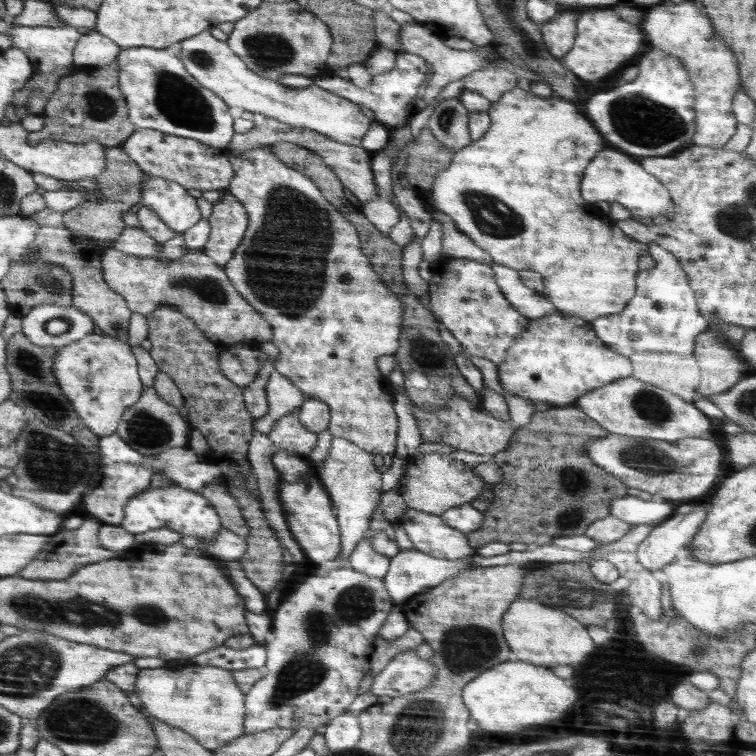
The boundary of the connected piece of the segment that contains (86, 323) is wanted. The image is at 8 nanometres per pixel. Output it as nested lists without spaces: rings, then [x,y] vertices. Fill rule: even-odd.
[[[35,306],[30,314],[21,317],[23,336],[37,345],[68,346],[95,333],[92,317],[70,306]]]

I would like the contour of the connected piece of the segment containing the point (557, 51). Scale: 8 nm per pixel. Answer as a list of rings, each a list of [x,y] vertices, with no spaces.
[[[561,9],[554,18],[541,26],[546,48],[559,60],[574,46],[580,12],[581,10]]]

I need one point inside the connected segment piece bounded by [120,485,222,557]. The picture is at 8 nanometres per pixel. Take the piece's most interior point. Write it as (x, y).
(187, 511)

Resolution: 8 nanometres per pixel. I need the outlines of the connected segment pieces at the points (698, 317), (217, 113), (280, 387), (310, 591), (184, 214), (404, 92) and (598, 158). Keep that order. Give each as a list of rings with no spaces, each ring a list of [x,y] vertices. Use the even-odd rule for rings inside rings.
[[[648,243],[647,246],[656,266],[652,270],[638,271],[636,292],[622,312],[596,318],[591,323],[592,327],[598,339],[622,356],[650,351],[693,357],[694,342],[706,330],[708,320],[698,310],[696,295],[678,258],[656,243]]]
[[[150,47],[122,48],[115,60],[120,66],[120,87],[128,100],[129,119],[136,130],[158,130],[158,132],[180,138],[191,138],[202,142],[203,145],[213,146],[215,149],[229,146],[235,134],[234,117],[230,114],[229,106],[210,88],[204,88],[172,51],[166,48],[158,50]]]
[[[276,371],[269,376],[265,390],[269,409],[262,418],[253,420],[253,429],[268,434],[278,418],[297,411],[305,398],[298,386]]]
[[[348,565],[336,568],[320,568],[318,571],[310,573],[306,580],[293,590],[287,590],[284,599],[278,605],[272,618],[272,632],[273,636],[270,642],[265,647],[265,667],[267,674],[253,685],[253,688],[245,695],[245,717],[244,717],[244,733],[243,735],[251,736],[262,732],[263,730],[270,730],[274,727],[292,728],[298,730],[304,727],[319,727],[323,724],[329,723],[334,717],[347,711],[350,704],[358,696],[358,685],[363,679],[362,673],[362,659],[363,653],[366,650],[368,641],[372,640],[374,634],[382,628],[386,622],[388,613],[394,609],[393,599],[390,594],[386,592],[384,580],[382,578],[374,578],[362,572],[352,570]]]
[[[144,173],[140,206],[152,210],[171,229],[179,234],[194,227],[201,219],[197,199],[184,186],[162,177]]]
[[[412,53],[396,54],[396,62],[392,70],[386,73],[373,75],[372,81],[366,87],[359,88],[338,76],[338,74],[325,73],[313,77],[313,82],[342,98],[347,98],[357,105],[361,105],[365,111],[372,113],[380,123],[388,128],[405,126],[414,112],[415,96],[427,76],[428,66],[425,58]]]
[[[604,148],[594,155],[590,164],[585,168],[581,185],[581,196],[588,203],[608,202],[615,203],[628,210],[630,217],[656,217],[666,215],[671,218],[673,215],[673,204],[670,192],[656,177],[644,170],[640,160],[632,160],[620,150]]]

